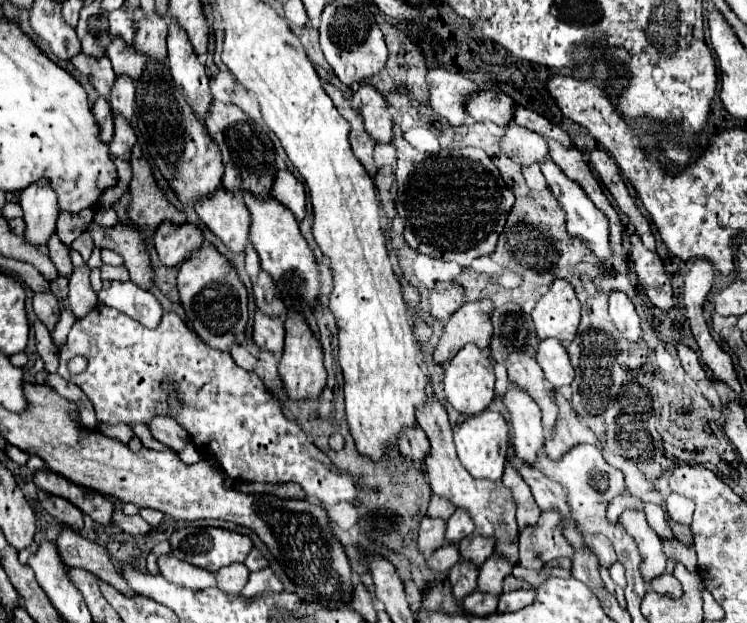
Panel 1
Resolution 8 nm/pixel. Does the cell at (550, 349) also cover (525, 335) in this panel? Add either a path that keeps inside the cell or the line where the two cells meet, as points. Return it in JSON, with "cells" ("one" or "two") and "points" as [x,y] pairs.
{"cells":"two","points":[[539,340],[537,352],[535,352],[535,358],[538,362],[538,365],[542,368],[543,374],[545,375],[547,382],[549,382],[553,390]]}

